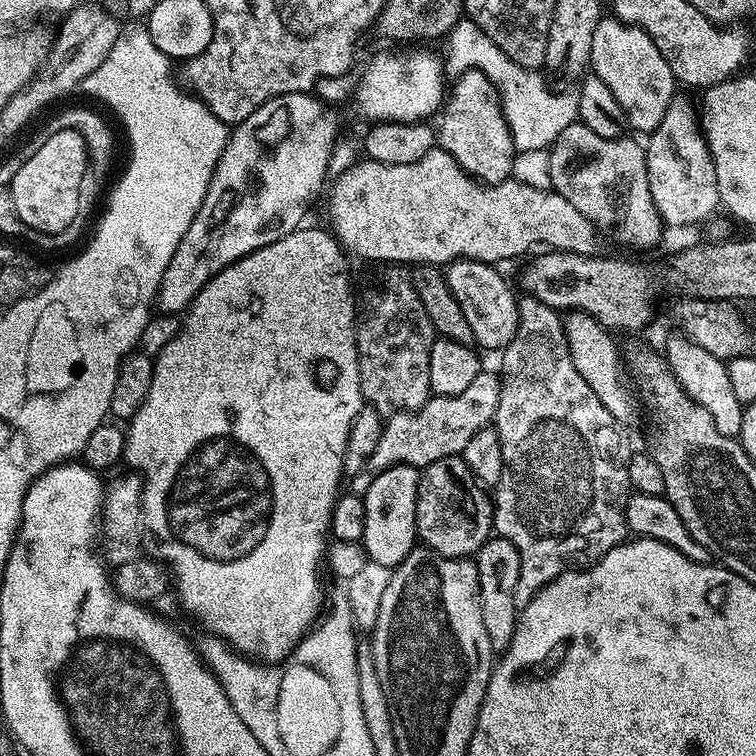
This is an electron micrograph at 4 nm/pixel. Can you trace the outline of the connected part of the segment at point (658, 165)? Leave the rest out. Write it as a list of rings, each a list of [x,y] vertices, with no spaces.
[[[683,94],[672,97],[666,118],[647,137],[644,157],[650,192],[665,225],[684,228],[687,224],[700,224],[715,208],[721,207],[712,151],[702,131],[697,105],[695,108]]]

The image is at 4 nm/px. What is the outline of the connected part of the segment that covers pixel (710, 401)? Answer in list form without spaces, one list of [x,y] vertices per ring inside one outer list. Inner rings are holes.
[[[684,334],[677,335],[669,338],[668,352],[666,351],[666,359],[672,367],[672,373],[676,375],[688,397],[698,402],[698,406],[705,408],[710,418],[714,418],[714,426],[718,426],[722,434],[739,437],[745,405],[740,403],[737,394],[734,394],[728,364],[724,360],[720,361],[715,351],[703,349]]]

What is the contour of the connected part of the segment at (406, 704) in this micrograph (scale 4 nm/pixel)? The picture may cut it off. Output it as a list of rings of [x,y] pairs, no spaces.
[[[417,546],[394,569],[378,606],[376,624],[370,629],[374,670],[378,670],[378,682],[382,682],[386,702],[390,702],[396,741],[404,744],[404,748],[436,748],[436,744],[428,744],[428,736],[440,736],[440,720],[444,720],[444,712],[448,712],[448,700],[452,700],[452,692],[456,692],[456,684],[460,684],[464,664],[494,664],[494,649],[482,622],[480,583],[474,580],[474,574],[468,576],[468,580],[436,576],[434,564],[430,564],[435,552],[433,548]]]

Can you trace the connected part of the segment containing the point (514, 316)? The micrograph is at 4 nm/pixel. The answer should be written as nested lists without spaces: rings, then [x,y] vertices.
[[[453,260],[447,265],[448,285],[470,322],[473,341],[481,348],[501,351],[516,337],[520,321],[519,299],[515,296],[507,280],[493,265],[480,260]]]

